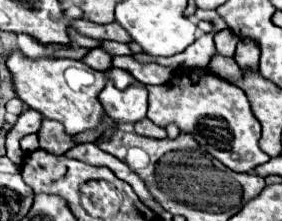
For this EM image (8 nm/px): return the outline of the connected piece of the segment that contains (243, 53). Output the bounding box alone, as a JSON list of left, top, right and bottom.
[234,39,260,70]

